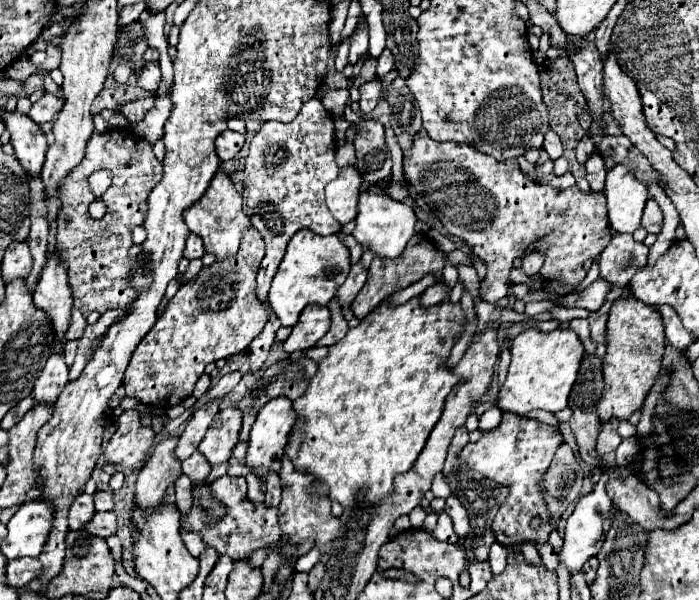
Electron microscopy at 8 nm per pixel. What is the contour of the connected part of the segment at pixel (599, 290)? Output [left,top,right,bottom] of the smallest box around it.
[562,278,610,312]

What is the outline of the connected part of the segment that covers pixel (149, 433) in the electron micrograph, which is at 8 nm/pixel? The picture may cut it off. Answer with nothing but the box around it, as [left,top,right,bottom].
[102,410,154,468]

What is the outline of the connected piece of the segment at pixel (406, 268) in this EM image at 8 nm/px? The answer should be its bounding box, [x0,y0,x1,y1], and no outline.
[352,234,446,318]

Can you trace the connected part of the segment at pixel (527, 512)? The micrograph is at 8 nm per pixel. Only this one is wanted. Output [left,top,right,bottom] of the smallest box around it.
[458,414,562,546]

